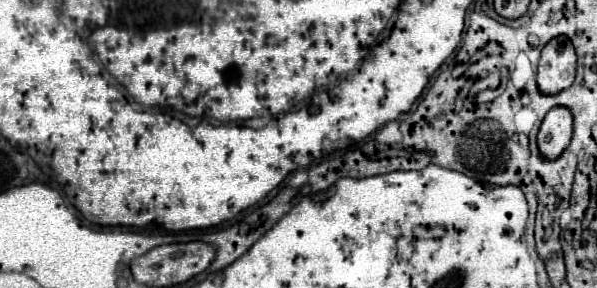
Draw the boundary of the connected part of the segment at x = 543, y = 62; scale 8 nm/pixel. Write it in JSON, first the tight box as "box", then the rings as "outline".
{"box":[537,37,577,95],"outline":[[[567,37],[551,39],[539,59],[537,87],[543,95],[555,95],[573,85],[577,55]]]}

